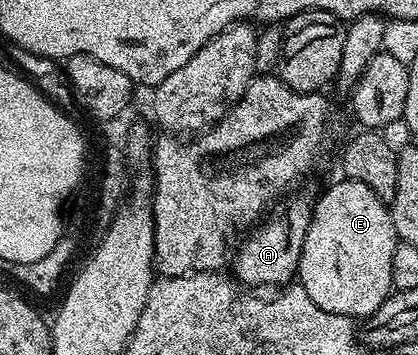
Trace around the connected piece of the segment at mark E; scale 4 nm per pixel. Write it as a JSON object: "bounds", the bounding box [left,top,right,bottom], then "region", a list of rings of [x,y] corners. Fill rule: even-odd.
{"bounds":[298,179,397,319],"region":[[[340,179],[320,198],[315,198],[300,256],[298,284],[322,311],[366,319],[393,292],[390,259],[394,259],[397,240],[385,201],[378,199],[366,183]]]}

